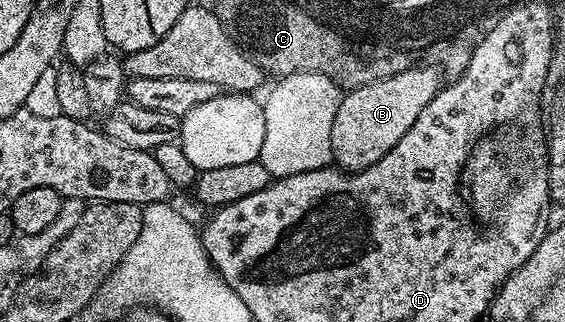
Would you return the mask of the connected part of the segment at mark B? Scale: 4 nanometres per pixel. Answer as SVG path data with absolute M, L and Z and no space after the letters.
M420 69L342 98L336 117L332 120L331 151L337 168L345 169L347 173L359 173L362 169L372 167L372 163L384 159L384 155L388 155L388 151L392 151L392 147L404 139L408 127L416 123L420 111L432 103L442 86L433 70Z

